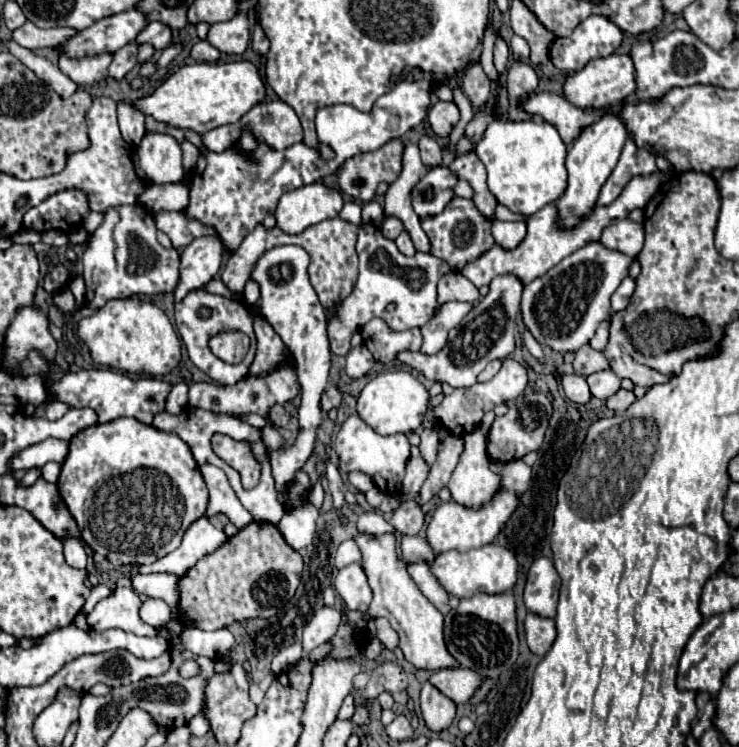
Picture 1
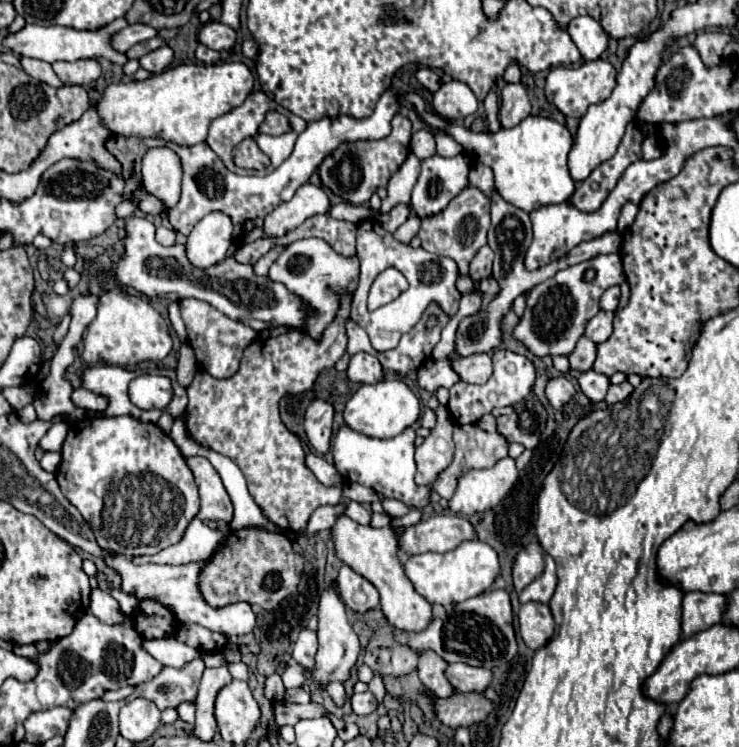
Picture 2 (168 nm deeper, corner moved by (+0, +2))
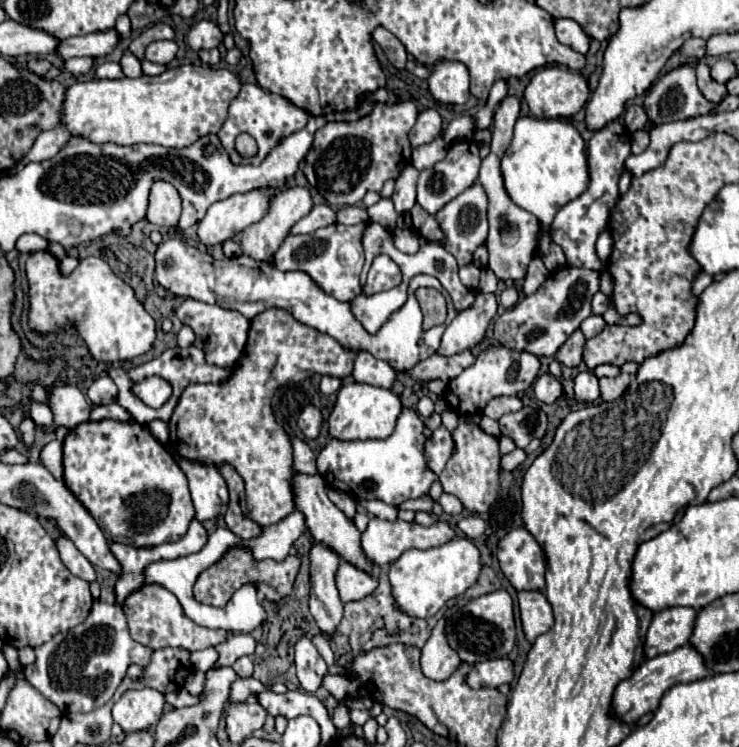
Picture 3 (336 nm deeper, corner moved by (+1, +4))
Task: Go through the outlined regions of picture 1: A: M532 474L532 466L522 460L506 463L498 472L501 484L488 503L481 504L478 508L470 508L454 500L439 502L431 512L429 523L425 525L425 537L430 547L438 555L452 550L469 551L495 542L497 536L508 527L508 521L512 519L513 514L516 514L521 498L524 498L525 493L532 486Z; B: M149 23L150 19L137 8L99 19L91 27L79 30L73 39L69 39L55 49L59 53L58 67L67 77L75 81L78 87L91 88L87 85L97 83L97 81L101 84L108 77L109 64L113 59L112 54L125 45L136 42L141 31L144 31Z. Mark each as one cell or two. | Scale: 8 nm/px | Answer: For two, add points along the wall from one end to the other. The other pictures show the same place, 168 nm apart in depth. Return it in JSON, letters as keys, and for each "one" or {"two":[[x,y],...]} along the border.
{"A":"one","B":{"two":[[59,53],[61,51],[72,57],[101,52],[112,53]]}}

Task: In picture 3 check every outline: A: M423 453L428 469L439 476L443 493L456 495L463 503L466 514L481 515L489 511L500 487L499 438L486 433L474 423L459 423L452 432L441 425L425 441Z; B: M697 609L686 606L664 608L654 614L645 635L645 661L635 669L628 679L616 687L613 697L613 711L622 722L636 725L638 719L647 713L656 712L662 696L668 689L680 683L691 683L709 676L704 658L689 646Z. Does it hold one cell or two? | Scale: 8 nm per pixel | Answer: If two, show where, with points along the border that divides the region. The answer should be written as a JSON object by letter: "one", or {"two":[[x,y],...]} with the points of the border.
{"A":{"two":[[451,432],[452,451],[439,476]]},"B":{"two":[[688,644],[686,643],[668,652],[645,659]]}}

